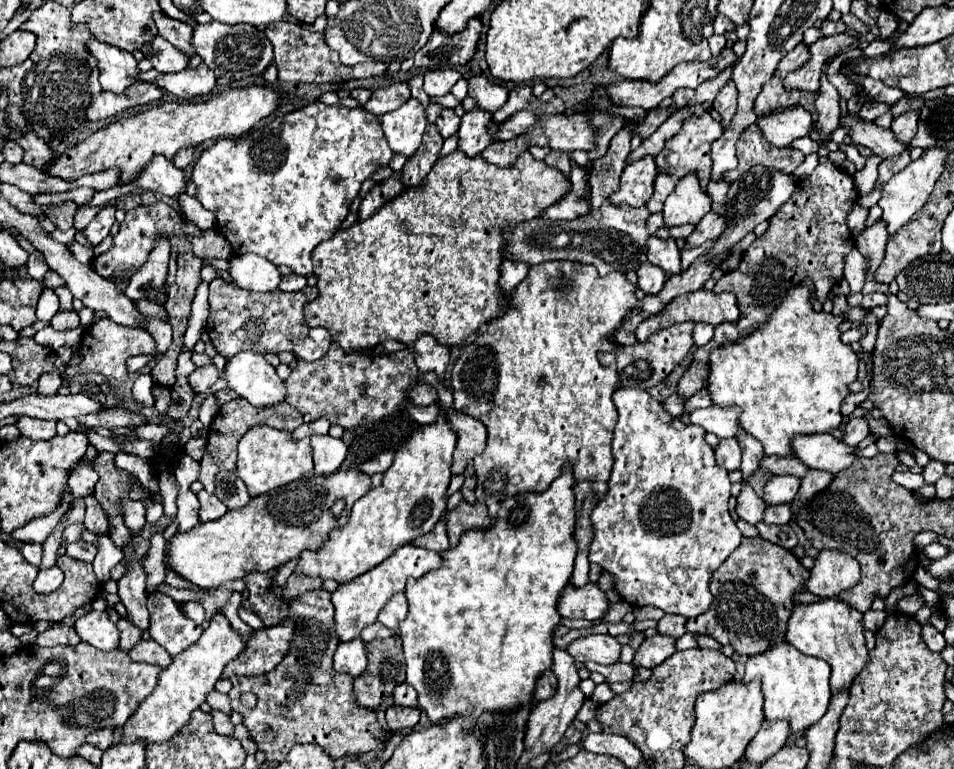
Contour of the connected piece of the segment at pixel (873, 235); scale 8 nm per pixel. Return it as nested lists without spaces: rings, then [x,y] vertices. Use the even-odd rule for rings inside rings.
[[[877,220],[873,226],[867,226],[865,232],[861,232],[857,238],[855,238],[855,246],[857,250],[869,258],[871,262],[871,274],[875,272],[875,268],[881,264],[883,256],[885,256],[885,244],[887,244],[887,238],[889,238],[889,232],[885,228],[885,220]]]

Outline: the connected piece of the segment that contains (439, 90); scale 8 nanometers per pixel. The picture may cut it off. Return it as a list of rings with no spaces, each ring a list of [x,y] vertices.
[[[447,68],[447,70],[427,70],[425,72],[425,92],[429,96],[445,96],[451,92],[453,84],[457,80],[461,80],[461,72],[453,70],[453,68]]]

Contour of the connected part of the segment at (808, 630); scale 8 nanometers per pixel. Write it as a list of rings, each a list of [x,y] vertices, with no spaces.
[[[839,596],[823,598],[811,604],[795,604],[787,622],[785,640],[807,656],[817,656],[831,666],[831,690],[849,690],[853,678],[867,664],[869,654],[863,638],[863,614],[843,602]]]

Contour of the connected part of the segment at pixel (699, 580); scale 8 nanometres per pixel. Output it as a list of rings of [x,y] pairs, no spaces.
[[[621,388],[621,390],[617,390],[613,394],[613,402],[615,402],[615,408],[619,412],[619,420],[617,420],[617,426],[615,426],[615,436],[613,436],[613,442],[611,442],[615,464],[613,464],[611,478],[609,478],[609,490],[607,490],[607,494],[599,500],[599,504],[593,510],[595,538],[591,542],[589,560],[599,564],[603,570],[607,570],[609,574],[615,576],[615,590],[629,604],[633,604],[633,606],[655,606],[655,608],[661,608],[663,612],[669,612],[669,614],[681,614],[685,618],[695,618],[695,616],[703,614],[709,608],[711,600],[713,600],[713,596],[709,592],[711,574],[727,560],[727,556],[741,542],[741,532],[735,526],[735,522],[733,522],[733,518],[729,514],[729,508],[727,508],[727,500],[731,496],[729,494],[731,482],[729,482],[727,470],[717,464],[713,448],[705,442],[705,430],[703,428],[697,428],[695,424],[685,426],[679,418],[669,416],[665,412],[665,408],[661,406],[661,402],[653,400],[645,390],[641,390],[641,388]]]

